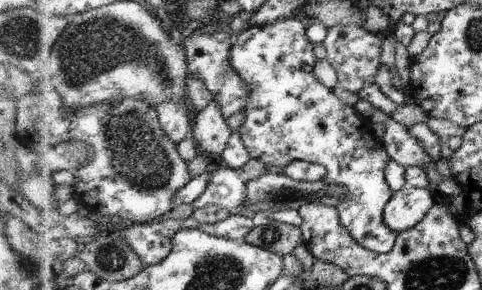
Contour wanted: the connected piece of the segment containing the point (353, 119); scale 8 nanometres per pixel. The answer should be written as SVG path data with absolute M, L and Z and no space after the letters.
M300 18L286 19L269 26L255 25L235 37L232 44L231 68L251 86L251 102L246 110L246 121L241 132L252 158L261 160L265 165L286 168L289 162L303 160L320 164L326 168L326 180L343 186L347 194L339 202L337 210L340 222L352 233L361 246L377 253L389 253L396 244L396 234L389 230L384 221L384 209L392 200L391 188L385 180L385 170L389 157L388 151L373 136L372 122L360 115L354 106L343 104L328 86L313 76L313 68L318 58L313 52L314 44L305 35L305 26Z

